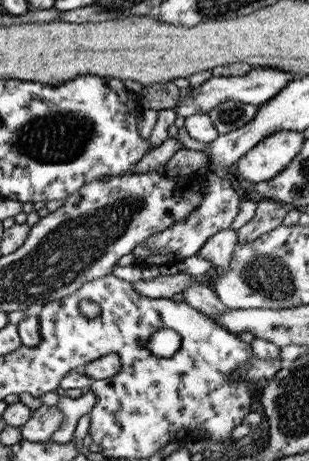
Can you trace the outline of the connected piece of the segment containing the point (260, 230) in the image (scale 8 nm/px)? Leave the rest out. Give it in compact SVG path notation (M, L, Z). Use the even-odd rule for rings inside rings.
M260 200L256 205L252 218L235 230L238 247L248 244L257 236L276 228L281 224L283 216L289 209L289 206L274 200Z

